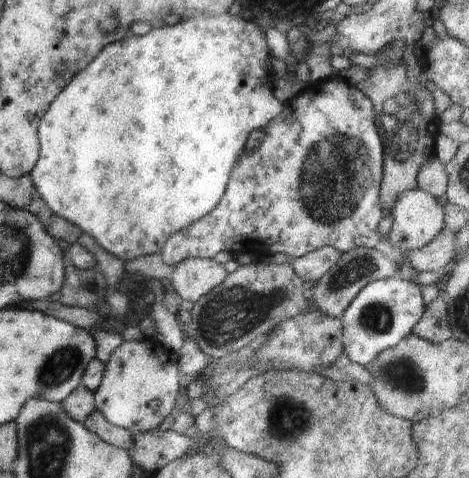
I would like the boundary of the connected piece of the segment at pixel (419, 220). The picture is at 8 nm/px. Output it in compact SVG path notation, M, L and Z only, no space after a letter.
M418 187L403 191L392 207L394 221L386 237L393 247L398 248L402 253L424 248L445 226L443 208L437 198Z

